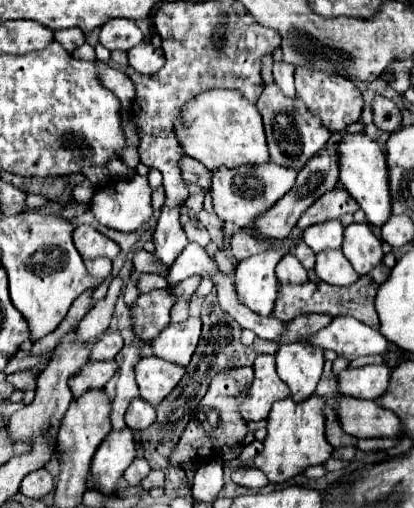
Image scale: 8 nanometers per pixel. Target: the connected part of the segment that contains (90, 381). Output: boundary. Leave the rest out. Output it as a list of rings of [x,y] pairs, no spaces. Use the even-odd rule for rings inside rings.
[[[89,361],[83,367],[83,373],[79,373],[79,377],[71,379],[71,391],[73,397],[81,397],[85,391],[99,391],[105,387],[105,383],[117,373],[117,363],[115,361],[107,361],[107,363],[93,363]]]

